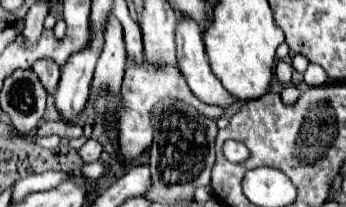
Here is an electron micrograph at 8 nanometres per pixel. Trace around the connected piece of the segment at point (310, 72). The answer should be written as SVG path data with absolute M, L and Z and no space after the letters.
M309 63L307 71L305 71L303 75L305 75L305 83L307 83L309 87L313 87L313 85L323 85L323 83L327 81L325 69L321 69L321 65L317 65L317 63Z

